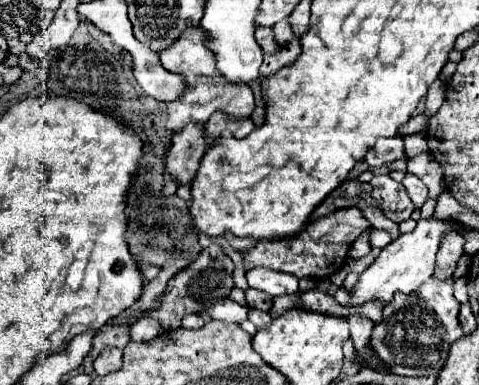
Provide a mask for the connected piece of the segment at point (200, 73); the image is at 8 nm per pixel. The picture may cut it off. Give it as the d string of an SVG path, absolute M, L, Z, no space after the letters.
M188 25L182 31L182 35L168 49L160 51L160 63L168 71L180 73L186 79L184 97L180 97L178 101L168 103L168 123L166 123L168 133L176 133L192 121L194 123L198 123L198 121L206 123L208 117L218 109L228 111L230 115L236 115L236 117L250 117L250 113L254 109L252 89L246 83L228 81L216 69L216 55L210 49L210 43L212 43L212 39L210 39L208 31L204 31L200 25Z

